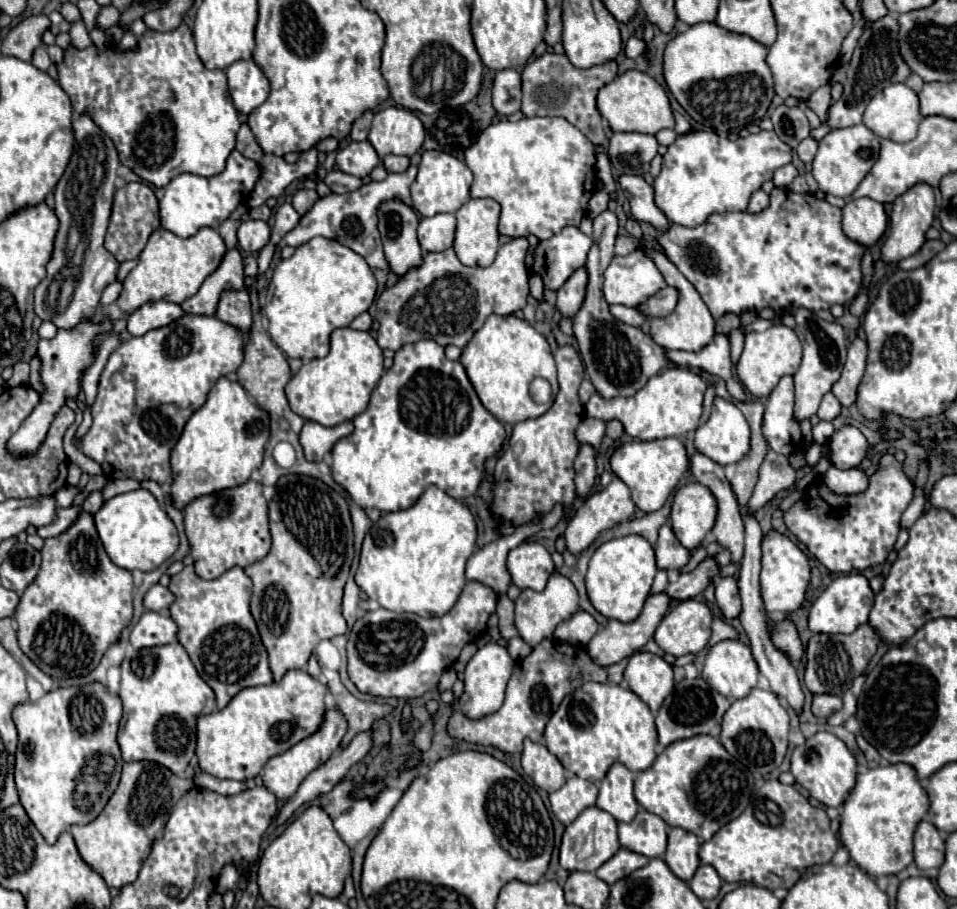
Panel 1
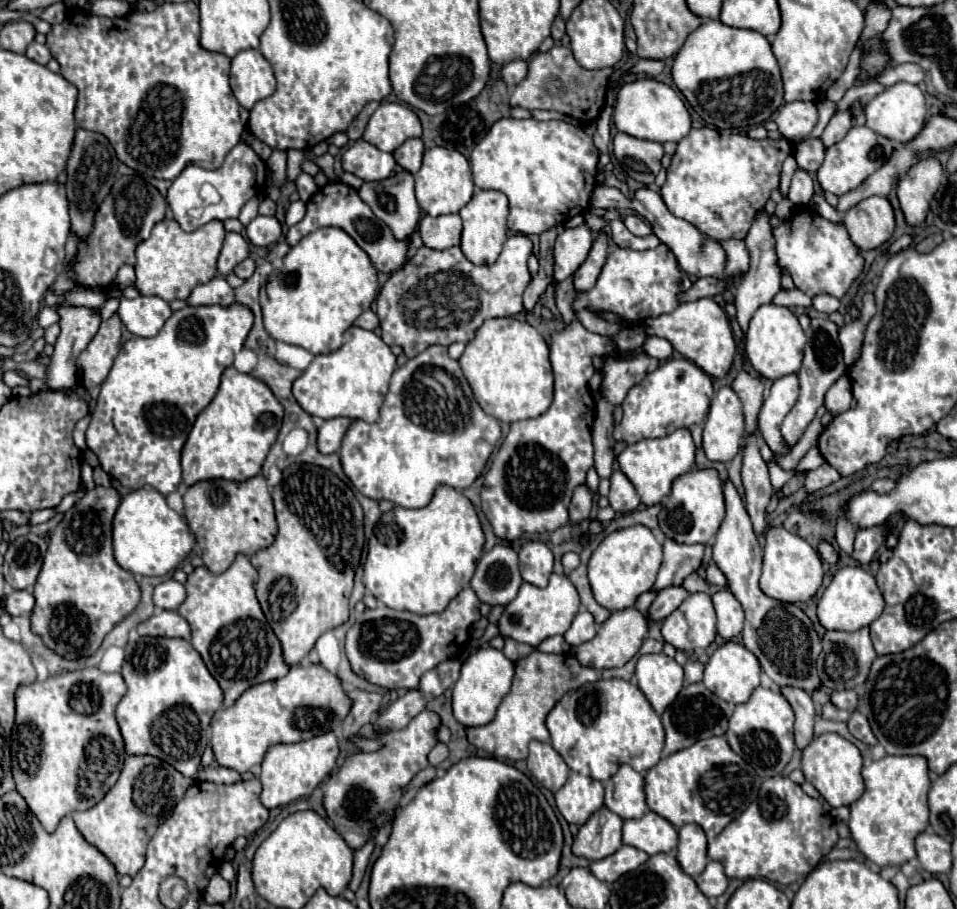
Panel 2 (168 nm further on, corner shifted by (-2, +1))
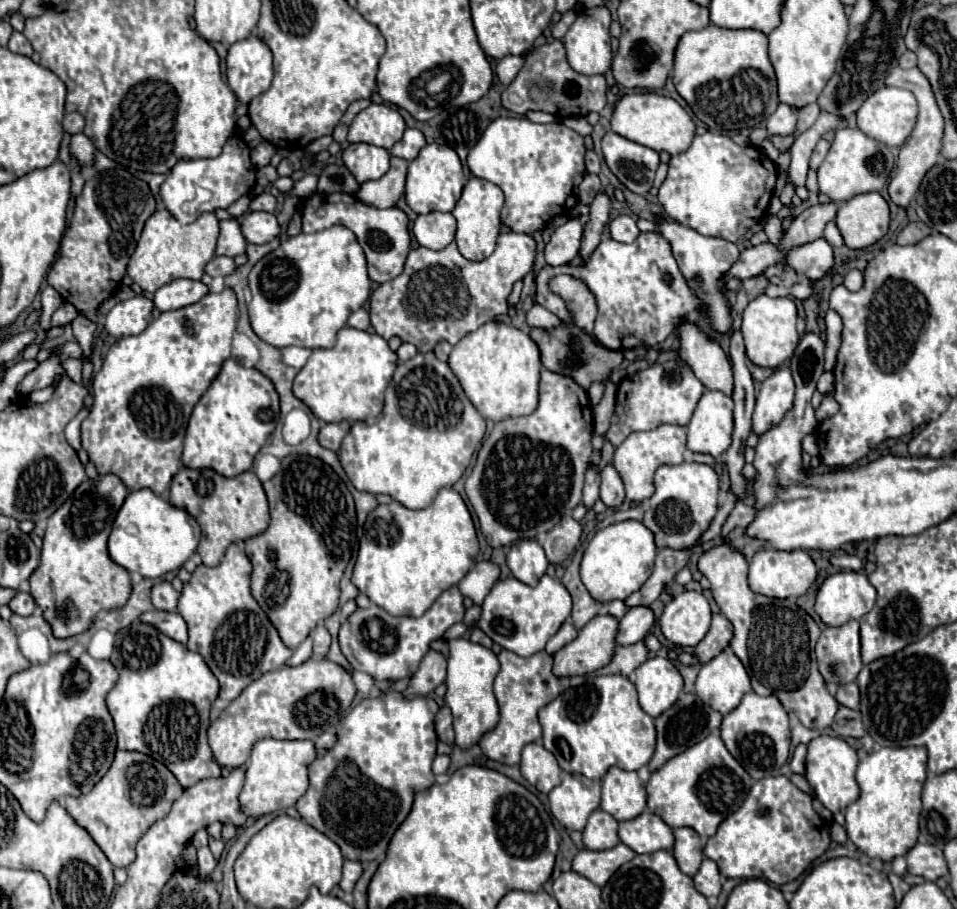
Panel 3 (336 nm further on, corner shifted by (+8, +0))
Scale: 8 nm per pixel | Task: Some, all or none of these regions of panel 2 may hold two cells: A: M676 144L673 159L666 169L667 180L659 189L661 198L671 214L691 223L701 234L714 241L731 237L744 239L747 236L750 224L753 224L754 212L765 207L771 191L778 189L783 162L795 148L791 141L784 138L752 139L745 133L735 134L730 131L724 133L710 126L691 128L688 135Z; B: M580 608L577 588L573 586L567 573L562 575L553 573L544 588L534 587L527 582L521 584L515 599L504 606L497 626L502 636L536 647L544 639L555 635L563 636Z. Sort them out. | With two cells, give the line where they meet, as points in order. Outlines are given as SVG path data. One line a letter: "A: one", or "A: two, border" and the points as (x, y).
A: one
B: one

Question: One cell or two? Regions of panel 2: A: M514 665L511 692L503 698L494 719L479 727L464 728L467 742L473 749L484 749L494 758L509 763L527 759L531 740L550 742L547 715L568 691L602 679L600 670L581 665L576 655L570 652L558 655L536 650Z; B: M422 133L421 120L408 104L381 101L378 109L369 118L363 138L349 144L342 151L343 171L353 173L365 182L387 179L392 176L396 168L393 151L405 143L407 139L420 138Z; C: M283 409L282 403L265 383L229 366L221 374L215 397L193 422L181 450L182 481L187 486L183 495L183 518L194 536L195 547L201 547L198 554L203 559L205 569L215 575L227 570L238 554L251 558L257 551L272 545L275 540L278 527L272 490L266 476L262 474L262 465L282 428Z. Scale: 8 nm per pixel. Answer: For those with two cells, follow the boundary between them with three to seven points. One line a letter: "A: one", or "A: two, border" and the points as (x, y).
A: one
B: two, border (362, 139), (377, 147), (391, 154)
C: two, border (261, 474), (255, 474), (242, 481), (227, 480), (225, 478), (200, 480), (187, 487)

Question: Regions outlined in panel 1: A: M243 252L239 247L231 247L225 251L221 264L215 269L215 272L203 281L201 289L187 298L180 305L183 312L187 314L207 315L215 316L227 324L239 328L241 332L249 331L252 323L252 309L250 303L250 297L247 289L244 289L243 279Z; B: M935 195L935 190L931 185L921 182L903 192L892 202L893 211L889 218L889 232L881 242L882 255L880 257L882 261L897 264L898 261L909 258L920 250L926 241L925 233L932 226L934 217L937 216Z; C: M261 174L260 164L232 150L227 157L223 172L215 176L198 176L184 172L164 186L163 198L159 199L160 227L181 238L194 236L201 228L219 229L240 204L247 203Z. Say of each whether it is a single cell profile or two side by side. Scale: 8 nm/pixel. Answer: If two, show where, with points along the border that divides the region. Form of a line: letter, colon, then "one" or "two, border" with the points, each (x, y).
A: two, border (243, 289), (225, 289), (218, 296), (214, 315)
B: one
C: one

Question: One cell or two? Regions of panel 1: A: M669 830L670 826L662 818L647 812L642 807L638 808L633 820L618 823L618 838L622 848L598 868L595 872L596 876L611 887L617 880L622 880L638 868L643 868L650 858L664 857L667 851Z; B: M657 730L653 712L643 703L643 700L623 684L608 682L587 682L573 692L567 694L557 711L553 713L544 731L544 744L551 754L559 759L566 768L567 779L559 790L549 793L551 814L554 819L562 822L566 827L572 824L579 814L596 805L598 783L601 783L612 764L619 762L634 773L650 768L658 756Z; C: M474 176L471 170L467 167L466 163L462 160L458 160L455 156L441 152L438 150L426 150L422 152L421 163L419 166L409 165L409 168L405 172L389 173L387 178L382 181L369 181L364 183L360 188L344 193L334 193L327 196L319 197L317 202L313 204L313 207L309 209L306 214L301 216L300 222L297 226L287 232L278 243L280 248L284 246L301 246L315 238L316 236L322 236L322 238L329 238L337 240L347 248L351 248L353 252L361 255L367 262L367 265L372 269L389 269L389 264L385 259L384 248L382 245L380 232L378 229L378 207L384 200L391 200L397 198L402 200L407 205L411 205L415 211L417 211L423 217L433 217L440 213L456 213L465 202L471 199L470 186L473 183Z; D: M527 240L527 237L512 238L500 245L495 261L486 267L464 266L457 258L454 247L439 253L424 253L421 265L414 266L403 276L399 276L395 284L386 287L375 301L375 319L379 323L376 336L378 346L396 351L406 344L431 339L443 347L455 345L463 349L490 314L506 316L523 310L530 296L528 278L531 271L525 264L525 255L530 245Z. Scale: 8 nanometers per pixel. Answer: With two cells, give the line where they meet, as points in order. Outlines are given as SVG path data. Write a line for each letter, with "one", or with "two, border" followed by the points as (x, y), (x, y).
A: two, border (622, 847), (642, 853), (649, 858)
B: two, border (569, 774), (575, 774), (582, 779), (588, 779), (597, 783)
C: two, border (418, 166), (414, 180), (410, 184), (410, 204)
D: one

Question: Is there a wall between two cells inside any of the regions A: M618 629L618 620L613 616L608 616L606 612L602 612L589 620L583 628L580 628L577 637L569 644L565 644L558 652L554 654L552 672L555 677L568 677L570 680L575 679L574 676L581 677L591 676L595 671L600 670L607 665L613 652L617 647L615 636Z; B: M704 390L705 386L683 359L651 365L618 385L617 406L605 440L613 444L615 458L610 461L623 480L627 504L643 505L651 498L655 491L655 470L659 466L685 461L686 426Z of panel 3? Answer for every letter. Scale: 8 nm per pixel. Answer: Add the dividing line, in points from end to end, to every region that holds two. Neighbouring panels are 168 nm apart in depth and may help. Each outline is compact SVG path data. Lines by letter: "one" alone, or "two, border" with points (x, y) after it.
A: one
B: two, border (685, 427), (674, 423), (660, 423), (651, 429), (631, 433), (613, 449)

